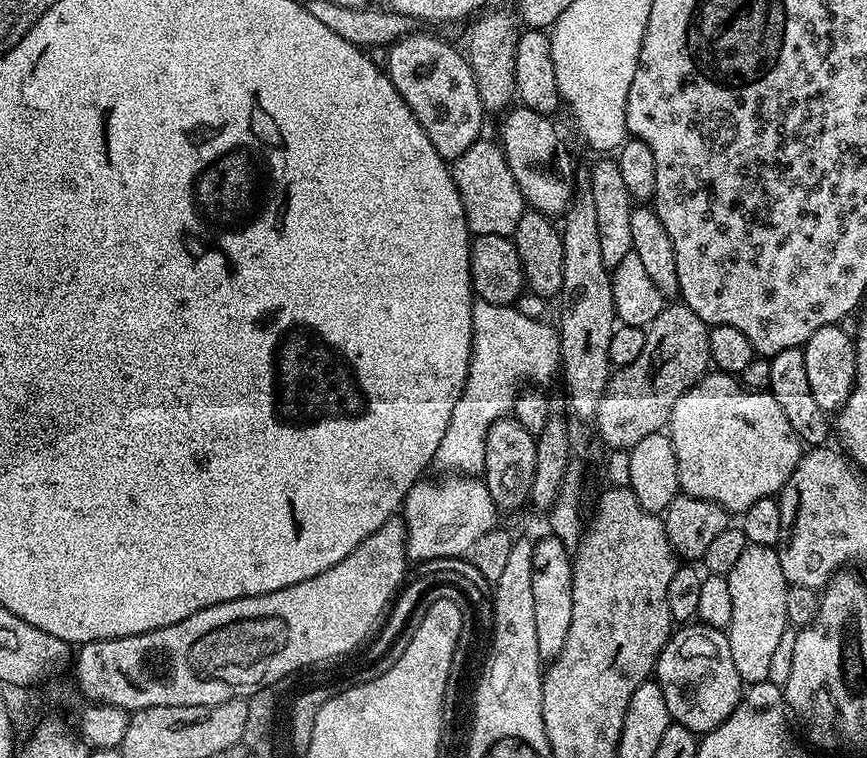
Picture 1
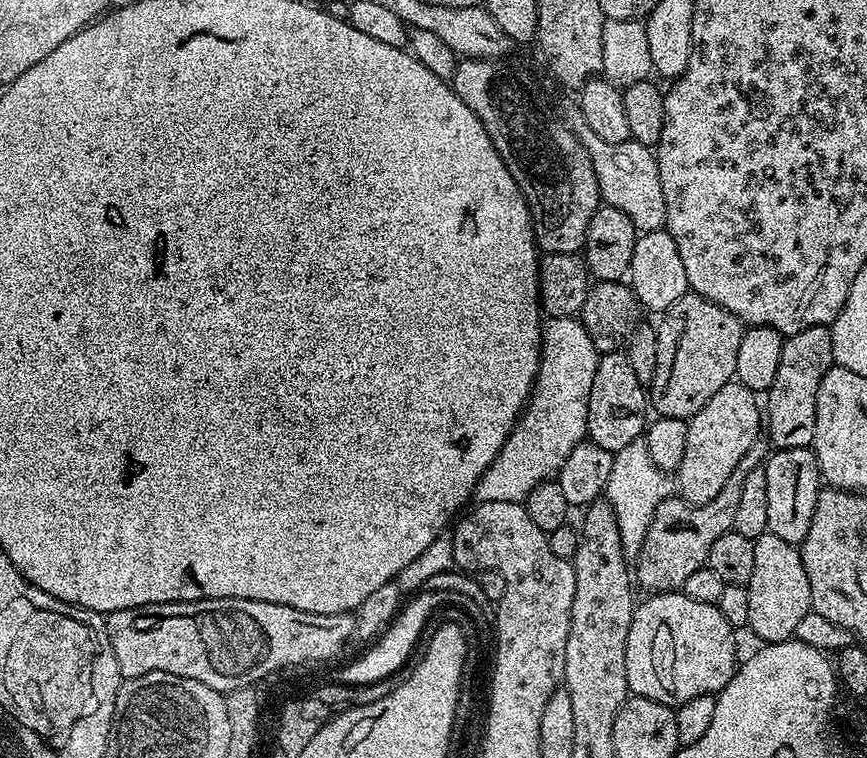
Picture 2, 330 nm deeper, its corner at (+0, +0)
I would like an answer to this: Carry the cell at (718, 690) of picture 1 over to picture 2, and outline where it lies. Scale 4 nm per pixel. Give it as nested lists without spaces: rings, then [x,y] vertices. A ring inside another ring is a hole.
[[[683,591],[658,592],[649,595],[632,609],[630,634],[626,638],[626,682],[628,691],[634,696],[645,696],[654,702],[679,706],[690,702],[690,698],[719,694],[738,667],[734,630],[722,618],[715,604],[694,602]]]

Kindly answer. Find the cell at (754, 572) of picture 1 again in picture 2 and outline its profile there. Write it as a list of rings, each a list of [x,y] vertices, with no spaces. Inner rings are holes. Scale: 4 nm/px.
[[[773,532],[762,533],[754,540],[754,574],[750,574],[750,582],[746,587],[750,594],[750,618],[748,619],[750,632],[753,632],[764,644],[777,644],[783,640],[793,639],[798,630],[798,621],[812,607],[810,578],[806,578],[806,566],[800,557],[799,547],[778,538]]]

